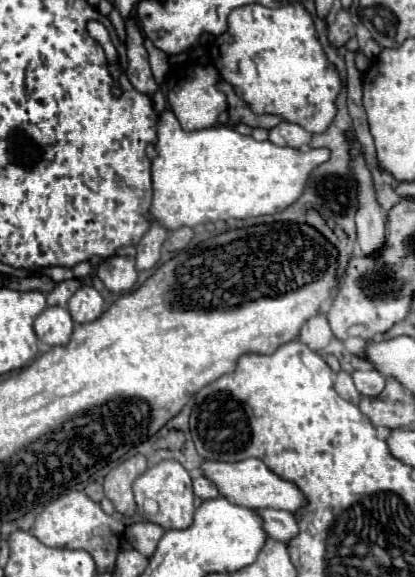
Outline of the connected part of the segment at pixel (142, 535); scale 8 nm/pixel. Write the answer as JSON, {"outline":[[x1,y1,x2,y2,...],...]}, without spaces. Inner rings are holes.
{"outline":[[137,522,125,530,129,544,135,550,139,550,141,554,145,554,147,558,155,554,157,544,159,544,163,534,165,534,165,530,153,522]]}

